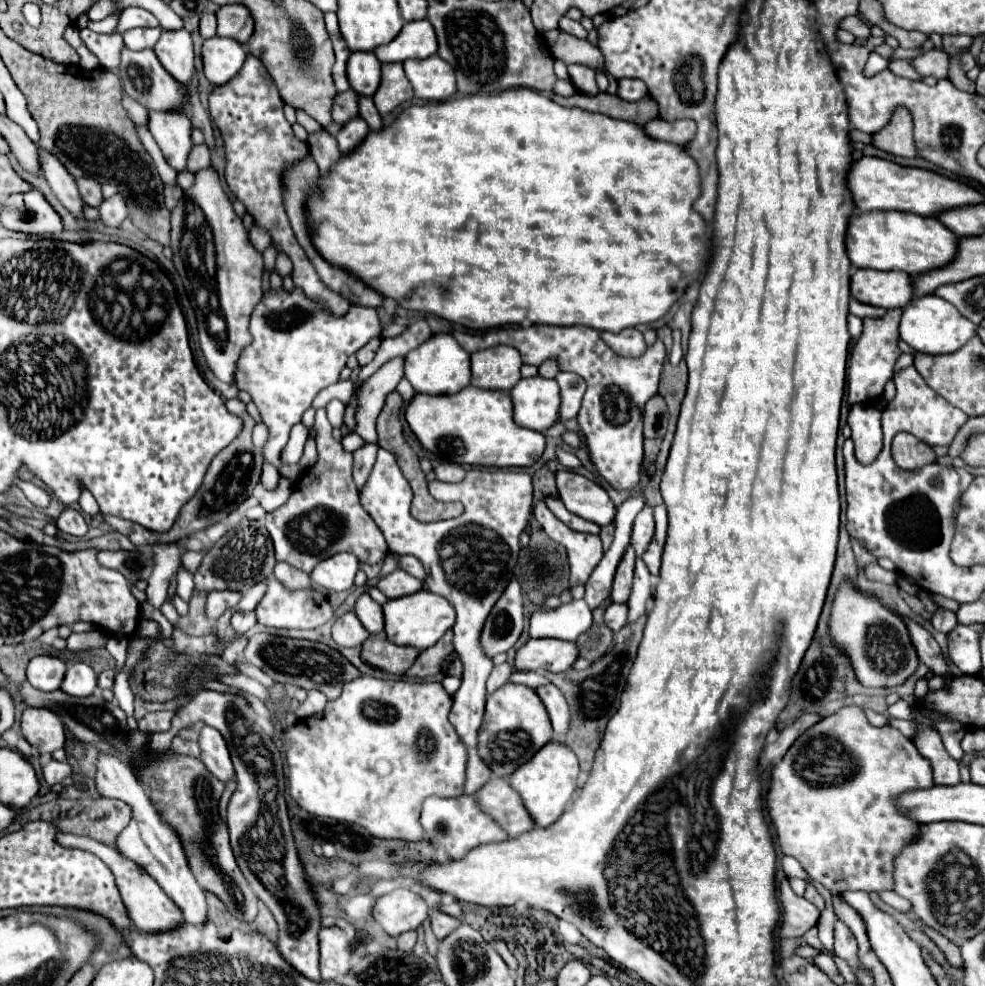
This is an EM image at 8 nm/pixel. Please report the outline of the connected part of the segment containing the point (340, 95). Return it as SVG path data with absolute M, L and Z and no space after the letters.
M353 90L337 92L337 96L333 100L331 114L337 124L345 124L349 118L357 116L357 94Z

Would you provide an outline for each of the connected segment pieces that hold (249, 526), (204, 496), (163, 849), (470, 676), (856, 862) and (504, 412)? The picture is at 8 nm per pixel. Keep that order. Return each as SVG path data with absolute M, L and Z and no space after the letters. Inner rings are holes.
M247 520L239 526L233 526L227 534L223 534L205 554L201 566L195 572L195 588L203 592L211 590L233 590L245 592L247 588L267 580L273 574L273 566L277 564L273 542L263 526L263 522Z
M233 398L233 400L227 400L227 410L235 416L239 416L243 420L243 430L241 430L241 436L237 436L225 450L221 450L213 462L209 464L211 468L207 470L205 478L203 478L203 484L199 486L197 494L181 508L181 514L177 516L177 522L173 524L173 528L169 532L151 532L139 524L131 521L121 519L112 515L104 515L103 519L112 528L121 534L126 535L135 546L145 546L145 544L169 544L169 542L177 542L181 538L187 538L191 534L197 534L205 528L209 528L211 524L217 524L221 520L225 520L243 500L247 500L259 478L261 478L261 468L263 468L263 456L259 450L255 450L253 442L251 442L251 428L253 428L253 418L247 414L245 410L245 404L239 400L239 398Z
M101 752L101 758L97 762L95 784L97 784L99 794L109 796L109 798L119 798L131 806L131 812L133 812L131 822L117 838L119 852L125 858L137 862L141 868L145 868L147 874L151 874L157 880L157 884L165 890L165 894L181 908L181 912L189 924L203 926L203 922L209 920L205 892L201 890L201 886L193 878L193 872L189 870L189 864L187 864L179 836L175 834L175 830L169 824L165 824L161 820L161 814L151 804L147 792L143 790L143 786L133 776L131 766L127 762L121 762L117 756L107 756Z
M379 448L373 472L359 496L361 506L371 514L371 518L385 534L389 550L395 554L415 556L427 572L423 580L427 584L427 590L443 594L457 610L457 622L453 626L453 646L463 660L465 672L461 688L453 696L449 722L467 748L467 778L463 794L477 794L477 790L481 790L481 786L485 786L485 782L489 782L493 774L489 766L485 766L485 760L477 754L477 734L483 722L487 698L485 680L493 668L493 662L481 650L479 636L489 610L495 606L497 598L501 598L505 586L513 578L513 568L521 550L519 534L525 530L532 514L532 477L521 471L505 472L504 469L475 467L467 471L463 482L457 484L431 480L429 492L437 500L461 502L465 506L465 512L459 518L431 524L415 522L415 518L409 518L413 490L401 474L393 454Z
M845 706L845 708L839 708L835 714L831 716L825 716L823 720L819 720L815 726L811 726L809 730L805 730L795 742L793 746L787 750L787 754L781 758L781 762L773 764L771 768L771 784L769 784L769 792L767 792L767 810L769 810L769 818L773 822L773 828L775 828L775 834L777 834L777 842L783 850L783 854L787 856L793 856L801 862L801 866L805 868L805 872L817 880L819 884L823 884L827 890L833 890L833 894L841 894L843 890L873 890L877 892L877 888L883 888L883 890L893 890L893 858L897 856L897 852L901 852L901 848L917 834L919 830L919 824L911 822L909 818L901 816L897 806L893 806L893 800L897 798L897 794L905 792L905 790L915 790L915 788L927 788L927 786L933 786L933 772L931 772L931 764L929 760L925 760L915 744L905 738L897 728L893 726L883 726L883 728L875 728L867 722L865 718L865 712L859 708L859 706ZM817 766L835 766L837 768L837 774L833 776L823 776L819 774L815 768Z
M467 386L453 396L415 394L405 410L405 418L419 442L439 458L455 464L477 466L531 466L545 450L545 436L521 428L513 420L509 392Z

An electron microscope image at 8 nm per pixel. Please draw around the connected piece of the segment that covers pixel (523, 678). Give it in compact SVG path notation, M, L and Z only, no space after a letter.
M513 672L513 674L511 674L511 682L515 682L515 684L527 684L527 686L539 688L541 684L545 686L549 680L547 680L541 672Z

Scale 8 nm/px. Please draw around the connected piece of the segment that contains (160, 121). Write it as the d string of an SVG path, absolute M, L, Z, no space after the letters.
M169 110L169 112L149 112L147 126L159 144L167 162L177 170L185 170L187 156L193 146L191 142L191 120L187 110Z

